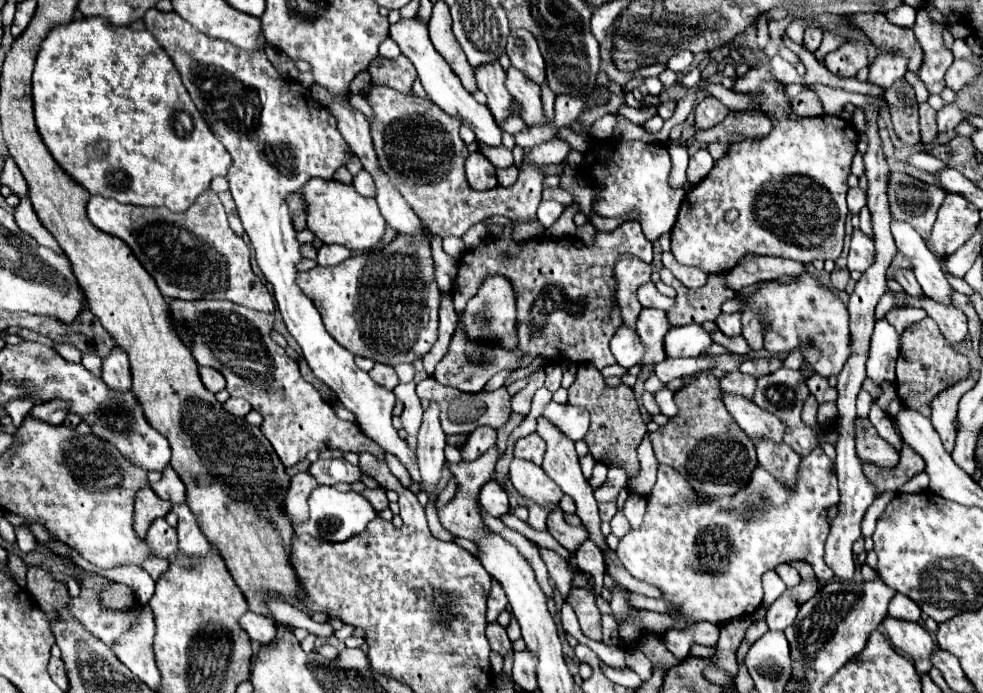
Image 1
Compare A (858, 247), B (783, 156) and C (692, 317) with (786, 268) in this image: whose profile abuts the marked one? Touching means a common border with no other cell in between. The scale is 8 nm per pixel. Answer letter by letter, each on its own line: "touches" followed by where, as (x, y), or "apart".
A: apart
B: touches (764, 254)
C: touches (727, 284)

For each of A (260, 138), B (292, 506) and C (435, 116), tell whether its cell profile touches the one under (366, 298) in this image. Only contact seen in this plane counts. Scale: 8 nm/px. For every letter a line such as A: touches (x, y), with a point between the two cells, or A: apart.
A: touches (321, 317)
B: apart
C: touches (429, 229)

